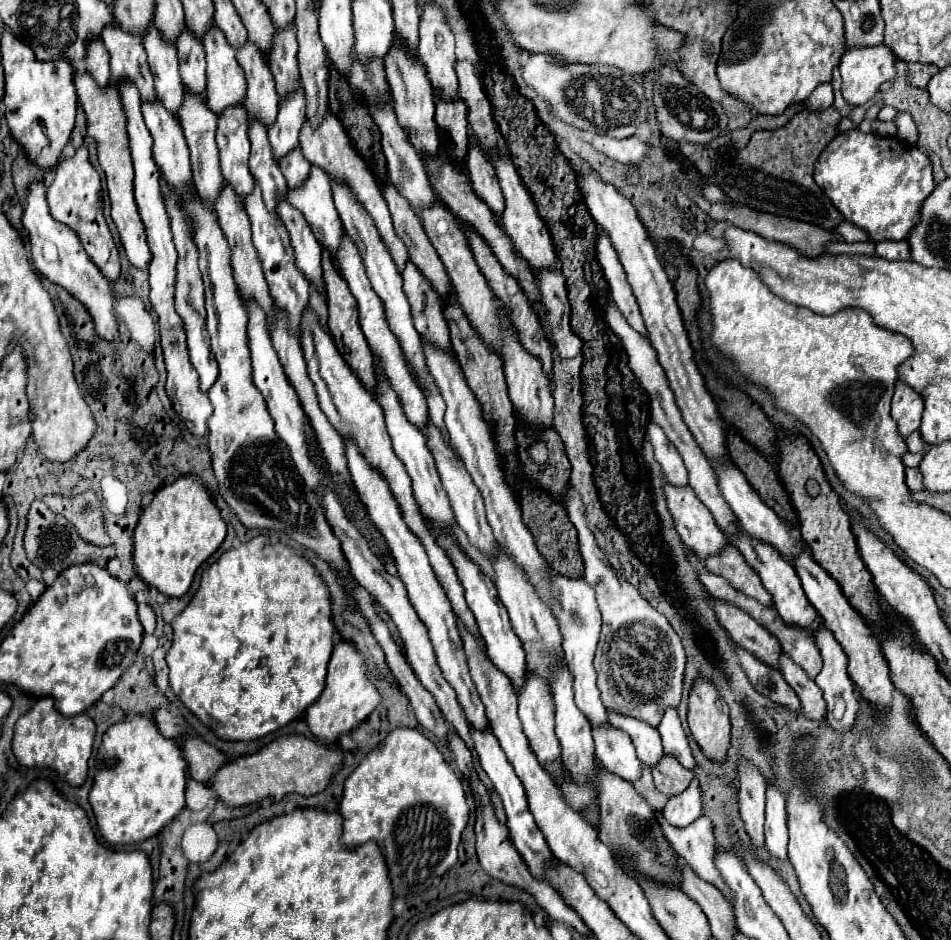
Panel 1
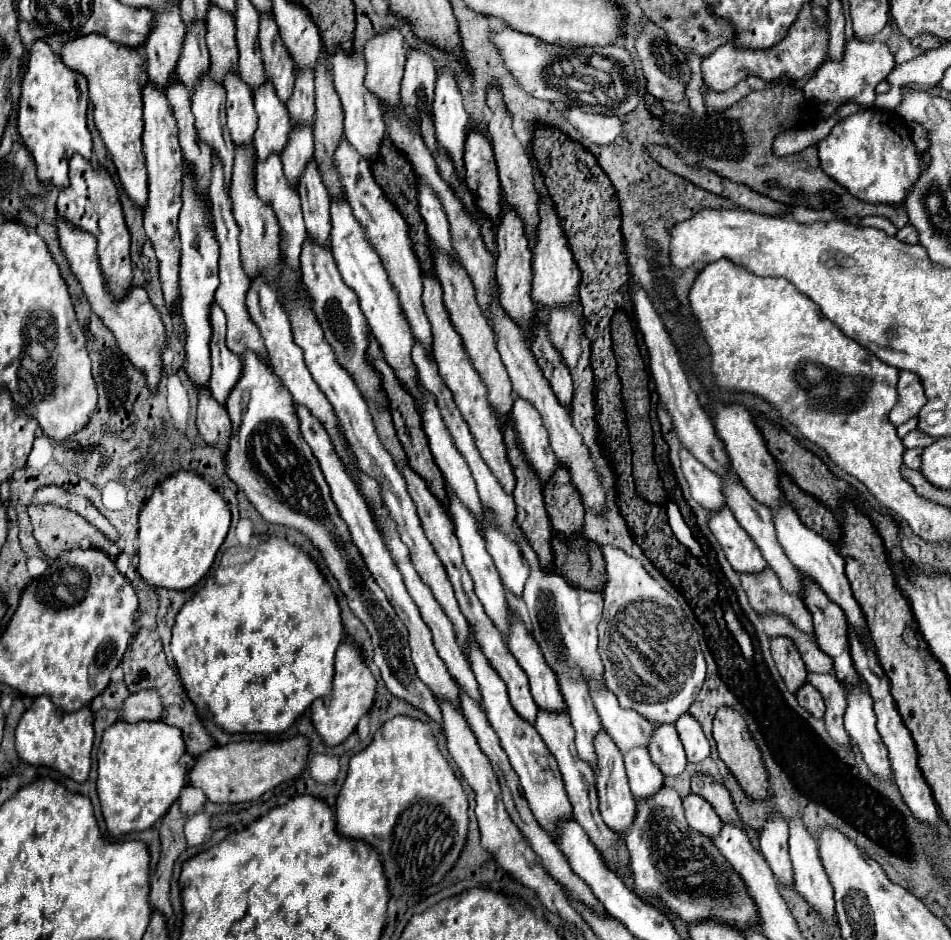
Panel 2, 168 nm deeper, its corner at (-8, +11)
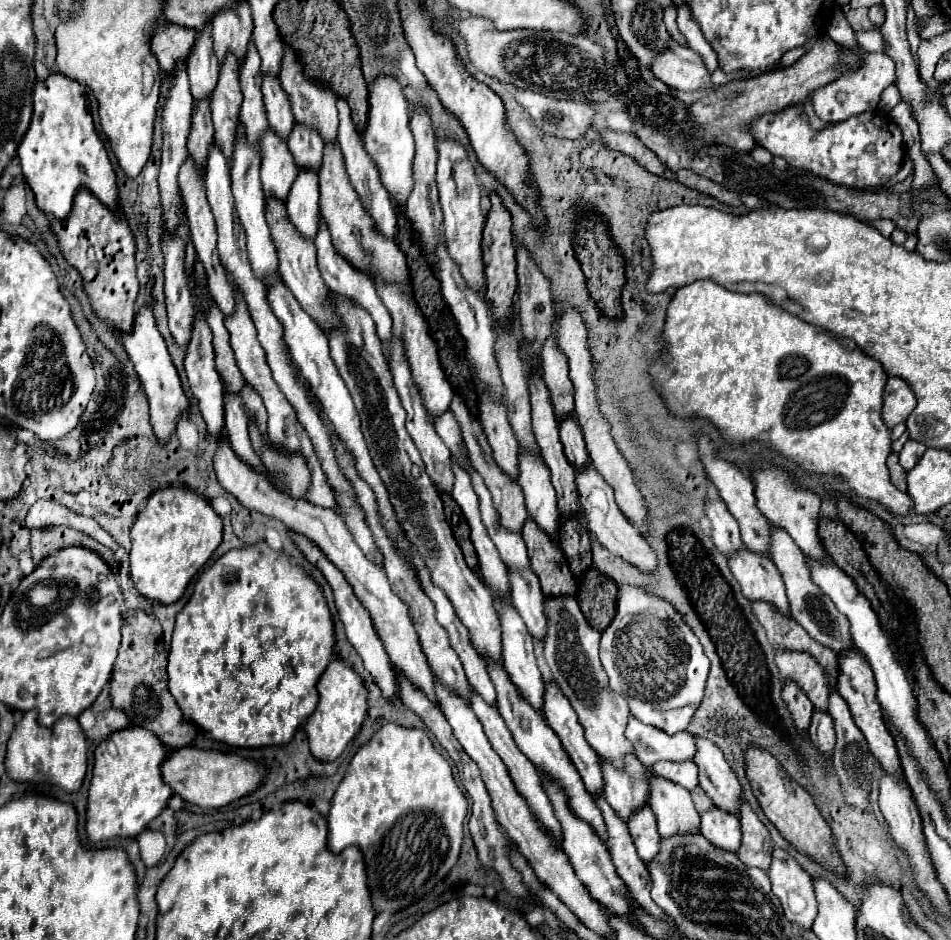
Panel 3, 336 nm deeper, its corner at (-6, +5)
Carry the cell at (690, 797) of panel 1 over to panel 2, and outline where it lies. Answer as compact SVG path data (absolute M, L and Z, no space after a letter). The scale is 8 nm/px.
M690 794L684 798L684 810L686 810L686 820L690 828L706 834L706 836L718 836L722 830L722 820L702 796Z

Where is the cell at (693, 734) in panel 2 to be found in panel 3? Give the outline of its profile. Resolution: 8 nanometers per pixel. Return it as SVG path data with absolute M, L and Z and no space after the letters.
M692 736L696 744L694 764L698 764L700 788L712 798L712 802L726 810L736 812L736 804L742 798L742 786L738 784L732 768L722 756L722 750L708 738Z

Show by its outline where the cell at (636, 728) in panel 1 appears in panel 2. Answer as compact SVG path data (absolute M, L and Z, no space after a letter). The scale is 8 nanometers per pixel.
M656 726L656 740L652 740L650 758L666 776L680 776L684 772L688 760L674 726Z

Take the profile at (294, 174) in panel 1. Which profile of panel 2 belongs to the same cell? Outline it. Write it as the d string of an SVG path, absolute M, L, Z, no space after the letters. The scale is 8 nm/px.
M316 162L308 164L308 172L304 172L304 180L300 182L300 200L308 236L312 242L330 248L330 196L324 188L324 182L320 180Z

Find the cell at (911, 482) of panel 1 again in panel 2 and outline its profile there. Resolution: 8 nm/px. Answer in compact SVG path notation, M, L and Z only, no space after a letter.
M910 448L910 450L904 450L902 460L908 468L918 470L920 468L920 456L922 456L922 448Z

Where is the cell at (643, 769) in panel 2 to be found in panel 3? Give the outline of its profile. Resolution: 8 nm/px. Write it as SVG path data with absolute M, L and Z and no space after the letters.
M650 774L650 780L648 806L656 816L658 832L662 836L670 836L676 832L698 830L700 818L688 790L674 782L666 782L656 774Z

